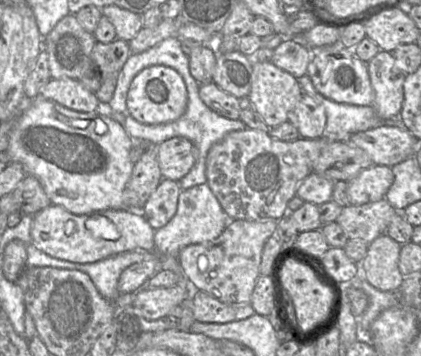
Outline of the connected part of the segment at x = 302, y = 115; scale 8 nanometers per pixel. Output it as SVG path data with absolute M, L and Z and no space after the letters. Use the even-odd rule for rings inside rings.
M306 94L289 111L288 121L295 126L301 138L315 139L325 134L325 108Z

